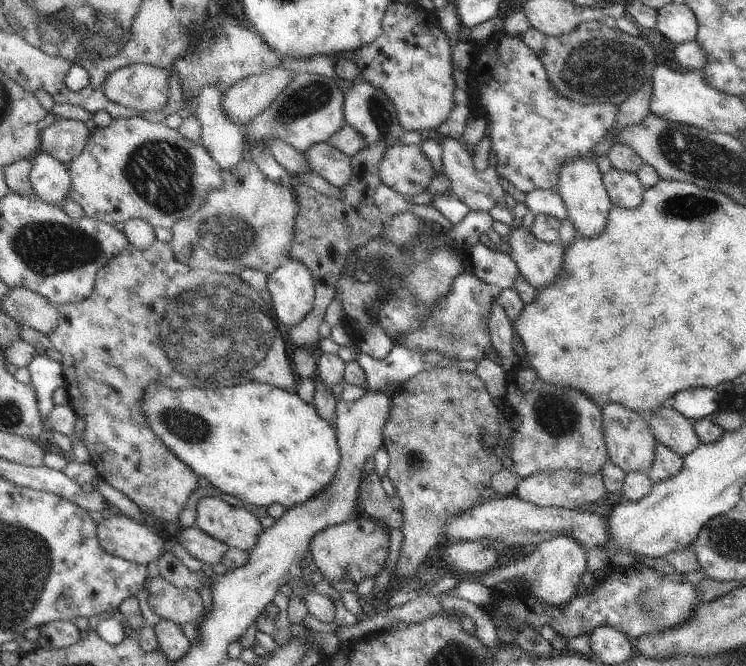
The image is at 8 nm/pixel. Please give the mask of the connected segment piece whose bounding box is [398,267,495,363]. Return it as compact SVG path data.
M469 267L468 271L454 278L448 298L444 298L440 305L436 304L432 312L428 312L422 328L402 334L398 345L412 350L432 351L439 348L445 351L442 356L448 360L473 360L476 363L484 360L492 344L488 322L494 294L495 289L482 282Z

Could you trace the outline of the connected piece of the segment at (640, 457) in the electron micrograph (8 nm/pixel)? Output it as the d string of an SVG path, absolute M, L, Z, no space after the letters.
M608 404L602 408L603 434L607 447L609 461L625 474L642 472L649 473L655 454L656 441L649 430L648 417L628 410L620 404Z

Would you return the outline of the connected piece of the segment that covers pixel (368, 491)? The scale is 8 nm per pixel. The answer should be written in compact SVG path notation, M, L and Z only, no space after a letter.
M370 472L366 480L361 480L362 504L358 507L371 517L383 521L391 529L401 529L405 520L403 507L396 504L387 494L380 482L378 474Z

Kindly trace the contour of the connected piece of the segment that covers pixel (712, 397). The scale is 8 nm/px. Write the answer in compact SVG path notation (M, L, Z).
M688 388L673 398L673 408L692 422L711 417L723 401L723 397L712 388Z

